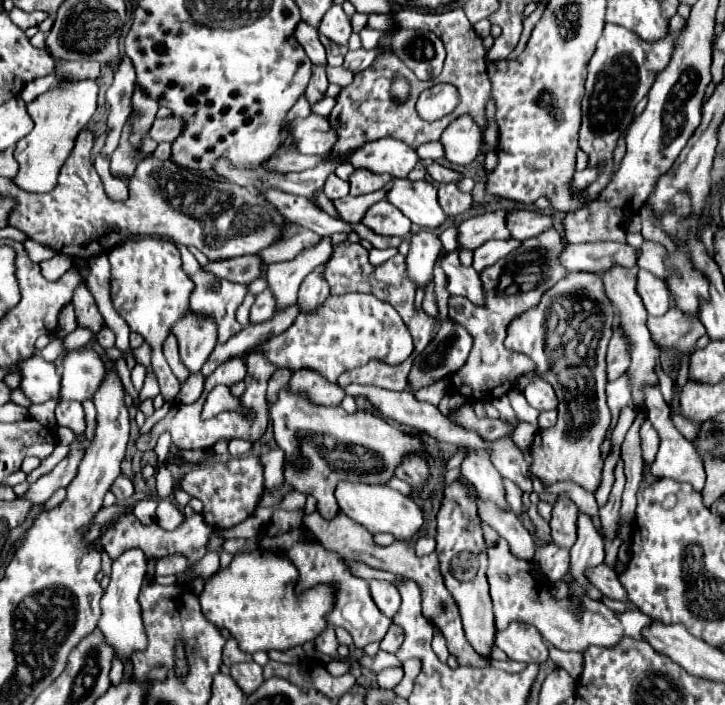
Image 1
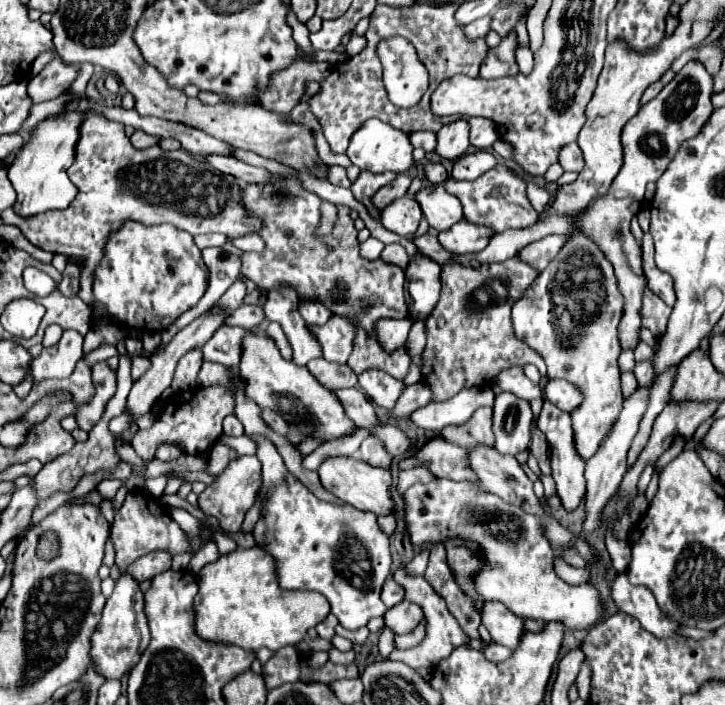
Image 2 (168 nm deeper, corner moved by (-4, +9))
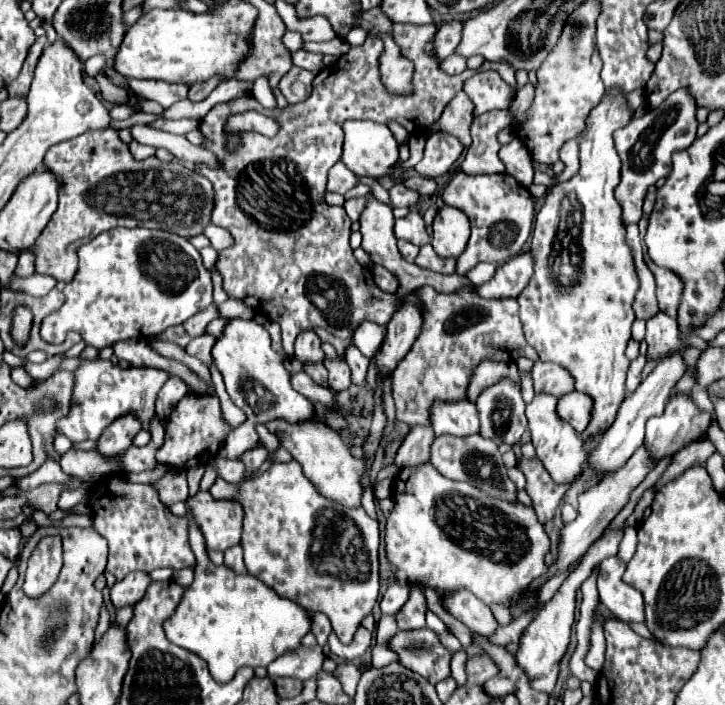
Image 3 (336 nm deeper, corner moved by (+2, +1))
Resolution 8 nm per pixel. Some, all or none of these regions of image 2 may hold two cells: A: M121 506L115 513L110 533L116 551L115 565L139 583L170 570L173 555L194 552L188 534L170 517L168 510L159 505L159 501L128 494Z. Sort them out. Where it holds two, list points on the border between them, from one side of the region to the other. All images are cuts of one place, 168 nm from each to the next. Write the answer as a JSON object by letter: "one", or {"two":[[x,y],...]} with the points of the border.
{"A":{"two":[[172,555],[164,550],[149,551],[138,557],[126,570]]}}

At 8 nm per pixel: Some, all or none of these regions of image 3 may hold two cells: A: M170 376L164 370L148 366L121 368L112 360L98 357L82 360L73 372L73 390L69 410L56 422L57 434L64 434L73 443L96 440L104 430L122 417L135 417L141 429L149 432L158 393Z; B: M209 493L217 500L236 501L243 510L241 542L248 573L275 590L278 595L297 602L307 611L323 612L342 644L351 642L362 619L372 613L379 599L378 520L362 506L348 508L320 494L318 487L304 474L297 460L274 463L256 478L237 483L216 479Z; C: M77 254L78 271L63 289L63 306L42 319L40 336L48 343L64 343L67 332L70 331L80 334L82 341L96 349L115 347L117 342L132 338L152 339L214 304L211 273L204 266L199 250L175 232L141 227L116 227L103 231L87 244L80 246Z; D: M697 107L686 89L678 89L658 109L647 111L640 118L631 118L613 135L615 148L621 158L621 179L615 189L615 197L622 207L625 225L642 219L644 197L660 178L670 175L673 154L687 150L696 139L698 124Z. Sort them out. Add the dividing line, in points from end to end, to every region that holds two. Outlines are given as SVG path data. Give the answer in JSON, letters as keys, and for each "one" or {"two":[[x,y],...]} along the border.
{"A":"one","B":"one","C":"one","D":"one"}

